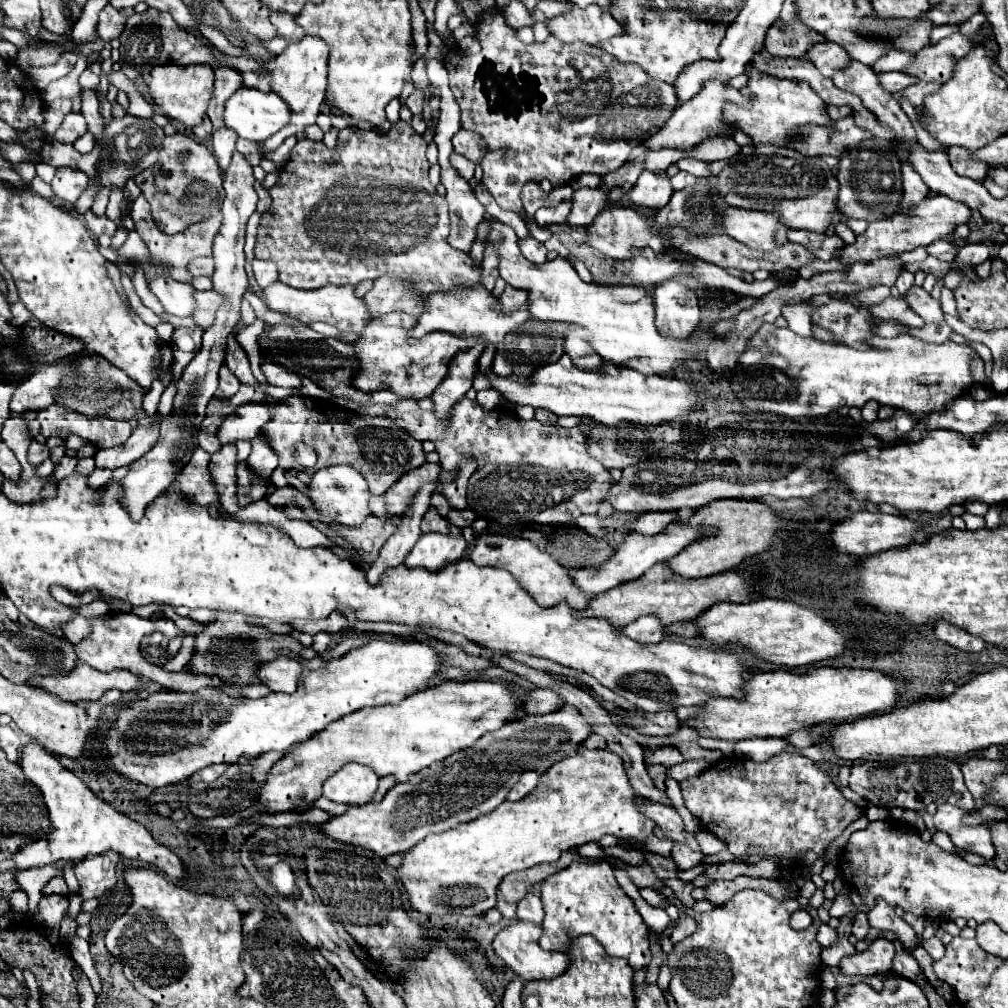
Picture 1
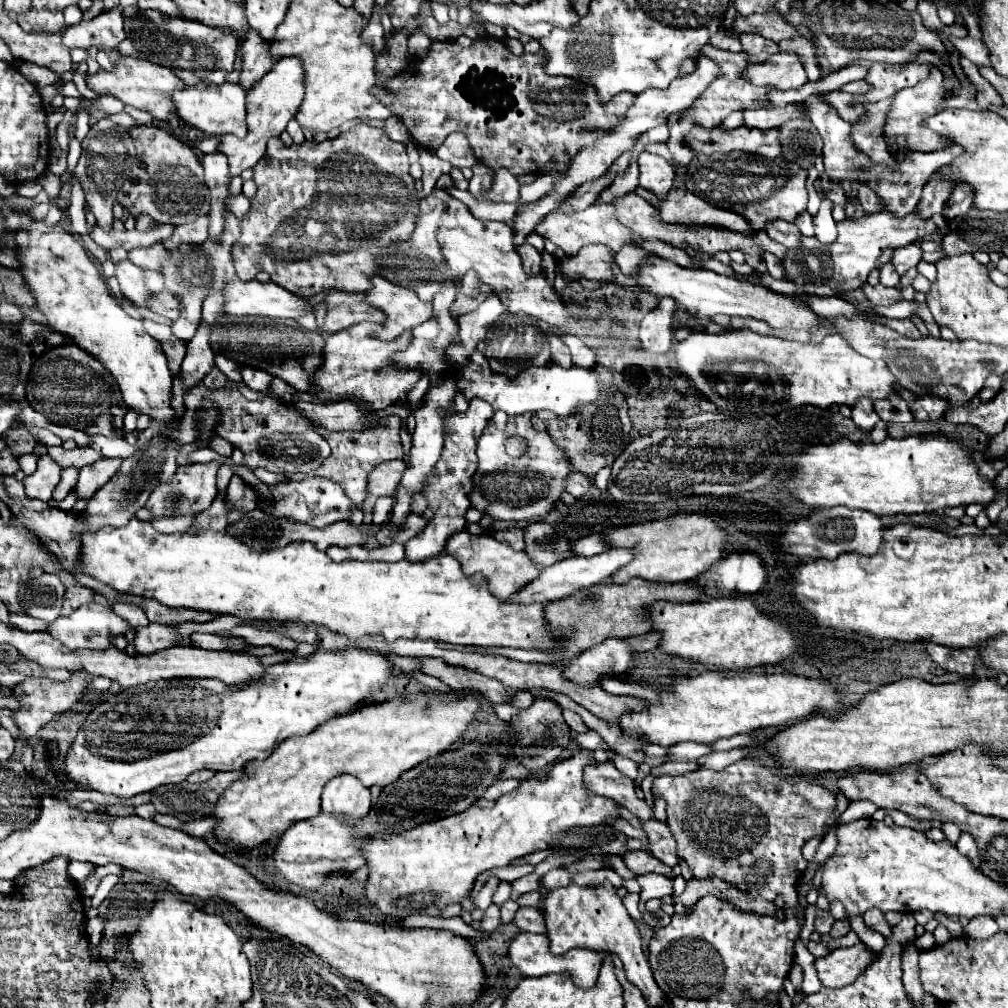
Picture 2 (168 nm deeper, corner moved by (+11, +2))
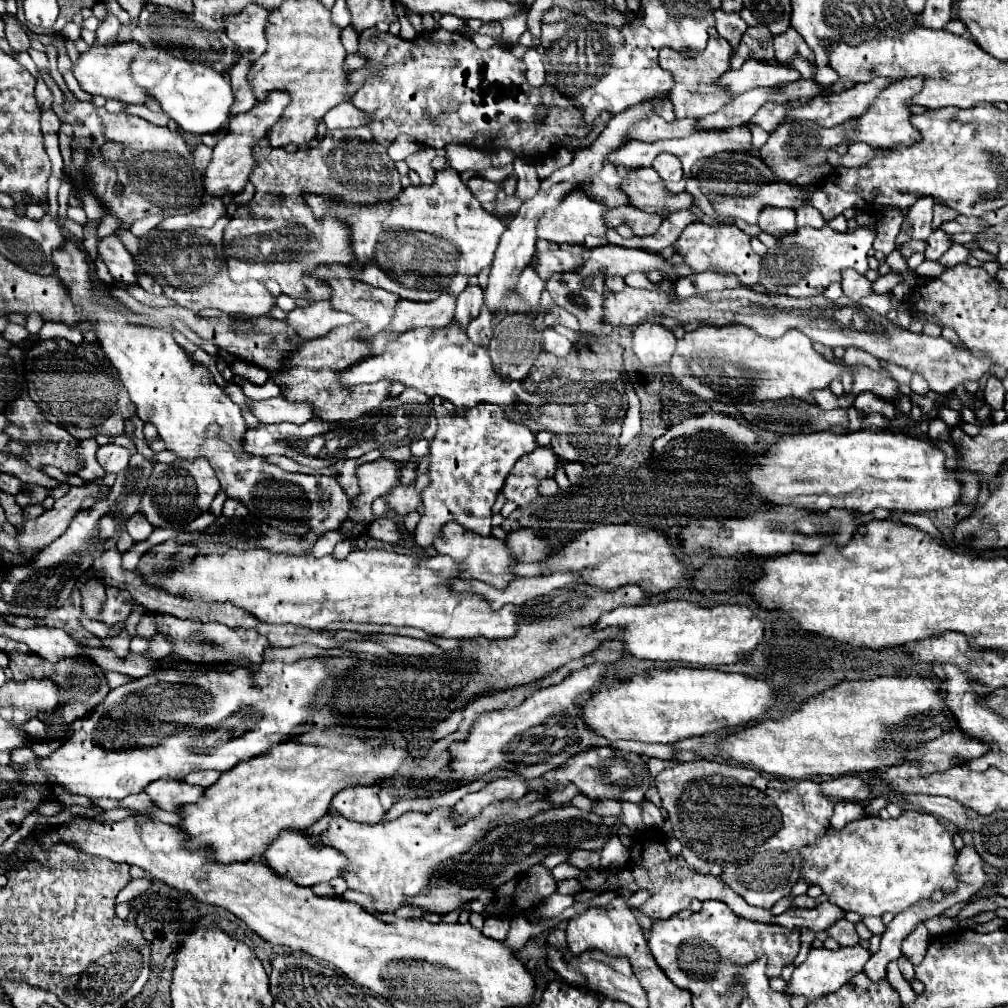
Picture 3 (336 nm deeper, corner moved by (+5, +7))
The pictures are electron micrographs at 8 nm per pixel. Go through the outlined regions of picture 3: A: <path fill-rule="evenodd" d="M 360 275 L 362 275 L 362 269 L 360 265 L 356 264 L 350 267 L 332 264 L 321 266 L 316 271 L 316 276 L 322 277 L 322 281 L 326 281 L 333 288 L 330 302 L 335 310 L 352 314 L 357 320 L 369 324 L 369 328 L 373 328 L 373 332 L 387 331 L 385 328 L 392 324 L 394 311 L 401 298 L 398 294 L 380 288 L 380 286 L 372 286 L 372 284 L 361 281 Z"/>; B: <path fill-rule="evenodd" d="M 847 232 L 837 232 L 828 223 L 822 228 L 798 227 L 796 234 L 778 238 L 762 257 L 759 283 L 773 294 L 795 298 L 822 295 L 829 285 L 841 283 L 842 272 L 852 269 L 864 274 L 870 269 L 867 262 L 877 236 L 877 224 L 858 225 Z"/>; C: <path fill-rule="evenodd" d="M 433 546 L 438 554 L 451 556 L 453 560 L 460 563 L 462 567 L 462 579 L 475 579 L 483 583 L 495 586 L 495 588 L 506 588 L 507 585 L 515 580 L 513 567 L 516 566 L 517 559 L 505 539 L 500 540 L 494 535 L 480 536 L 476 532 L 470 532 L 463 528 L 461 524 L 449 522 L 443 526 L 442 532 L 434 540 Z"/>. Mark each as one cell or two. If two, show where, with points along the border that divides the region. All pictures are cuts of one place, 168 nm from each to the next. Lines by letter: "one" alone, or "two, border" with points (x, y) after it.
A: one
B: one
C: one

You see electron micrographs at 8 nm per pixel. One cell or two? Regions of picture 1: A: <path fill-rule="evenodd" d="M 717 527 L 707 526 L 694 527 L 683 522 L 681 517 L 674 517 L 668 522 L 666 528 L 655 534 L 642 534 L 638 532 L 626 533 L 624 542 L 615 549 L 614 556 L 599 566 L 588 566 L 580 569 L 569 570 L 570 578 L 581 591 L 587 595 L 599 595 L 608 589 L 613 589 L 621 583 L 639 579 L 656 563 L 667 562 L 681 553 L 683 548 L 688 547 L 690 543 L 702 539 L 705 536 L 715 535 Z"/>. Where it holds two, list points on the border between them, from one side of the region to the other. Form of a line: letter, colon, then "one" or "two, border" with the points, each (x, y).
A: one

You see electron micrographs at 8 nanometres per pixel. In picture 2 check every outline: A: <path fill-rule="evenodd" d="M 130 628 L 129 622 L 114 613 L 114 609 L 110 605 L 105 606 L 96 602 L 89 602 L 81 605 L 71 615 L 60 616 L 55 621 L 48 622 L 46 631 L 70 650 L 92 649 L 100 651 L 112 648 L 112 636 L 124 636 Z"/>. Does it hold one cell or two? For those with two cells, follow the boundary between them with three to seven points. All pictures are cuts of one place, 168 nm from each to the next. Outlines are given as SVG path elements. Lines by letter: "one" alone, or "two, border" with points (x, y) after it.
A: one

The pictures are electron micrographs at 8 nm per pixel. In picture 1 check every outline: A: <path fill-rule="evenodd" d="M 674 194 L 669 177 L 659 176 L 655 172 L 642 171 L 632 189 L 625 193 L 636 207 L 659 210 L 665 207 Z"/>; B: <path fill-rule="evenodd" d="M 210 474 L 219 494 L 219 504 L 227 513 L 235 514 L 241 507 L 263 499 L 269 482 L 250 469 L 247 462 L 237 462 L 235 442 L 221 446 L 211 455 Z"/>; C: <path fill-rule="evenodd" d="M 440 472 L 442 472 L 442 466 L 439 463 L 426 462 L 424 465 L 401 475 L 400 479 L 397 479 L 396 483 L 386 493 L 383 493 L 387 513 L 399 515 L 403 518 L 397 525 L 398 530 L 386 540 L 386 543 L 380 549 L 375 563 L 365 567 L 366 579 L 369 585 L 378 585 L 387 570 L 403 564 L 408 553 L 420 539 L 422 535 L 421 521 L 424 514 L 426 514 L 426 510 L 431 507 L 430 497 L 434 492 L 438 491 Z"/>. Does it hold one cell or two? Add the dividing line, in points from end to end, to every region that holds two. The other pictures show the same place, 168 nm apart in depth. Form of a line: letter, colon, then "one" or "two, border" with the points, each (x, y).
A: one
B: two, border (237, 462), (236, 493), (237, 503), (240, 507)
C: two, border (438, 482), (426, 483), (415, 494), (403, 516)

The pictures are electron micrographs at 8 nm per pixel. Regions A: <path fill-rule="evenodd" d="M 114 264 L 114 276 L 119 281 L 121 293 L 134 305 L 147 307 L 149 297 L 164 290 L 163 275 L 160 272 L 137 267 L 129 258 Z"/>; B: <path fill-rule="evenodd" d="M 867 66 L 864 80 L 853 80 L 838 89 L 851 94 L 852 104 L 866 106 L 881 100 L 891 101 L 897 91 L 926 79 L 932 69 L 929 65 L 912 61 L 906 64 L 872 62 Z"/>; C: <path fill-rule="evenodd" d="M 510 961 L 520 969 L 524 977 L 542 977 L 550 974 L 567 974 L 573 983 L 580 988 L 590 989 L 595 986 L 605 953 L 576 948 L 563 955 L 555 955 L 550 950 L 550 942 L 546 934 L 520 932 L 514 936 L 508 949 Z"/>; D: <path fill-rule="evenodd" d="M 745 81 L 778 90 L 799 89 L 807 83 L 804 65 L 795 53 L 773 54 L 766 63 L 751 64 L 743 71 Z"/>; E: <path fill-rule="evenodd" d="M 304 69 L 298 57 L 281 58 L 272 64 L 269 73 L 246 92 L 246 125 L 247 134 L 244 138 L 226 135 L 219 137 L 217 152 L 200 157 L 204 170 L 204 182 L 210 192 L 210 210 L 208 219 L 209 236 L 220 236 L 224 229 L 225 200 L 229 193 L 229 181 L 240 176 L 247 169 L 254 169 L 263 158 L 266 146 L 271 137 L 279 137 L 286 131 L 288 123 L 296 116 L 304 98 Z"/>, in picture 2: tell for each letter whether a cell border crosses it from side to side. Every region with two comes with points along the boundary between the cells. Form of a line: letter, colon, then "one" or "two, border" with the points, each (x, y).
A: two, border (142, 268), (143, 282), (152, 293)
B: two, border (863, 80), (870, 89), (867, 92), (852, 96)
C: one
D: one
E: two, border (217, 152), (221, 152), (226, 157), (228, 172), (231, 177)

